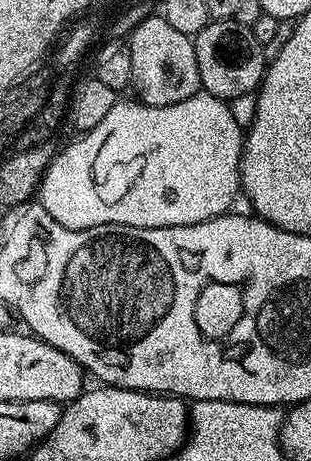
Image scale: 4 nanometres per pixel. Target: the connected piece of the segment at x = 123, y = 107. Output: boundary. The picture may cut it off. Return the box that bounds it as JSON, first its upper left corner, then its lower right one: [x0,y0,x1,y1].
[40,92,244,230]

